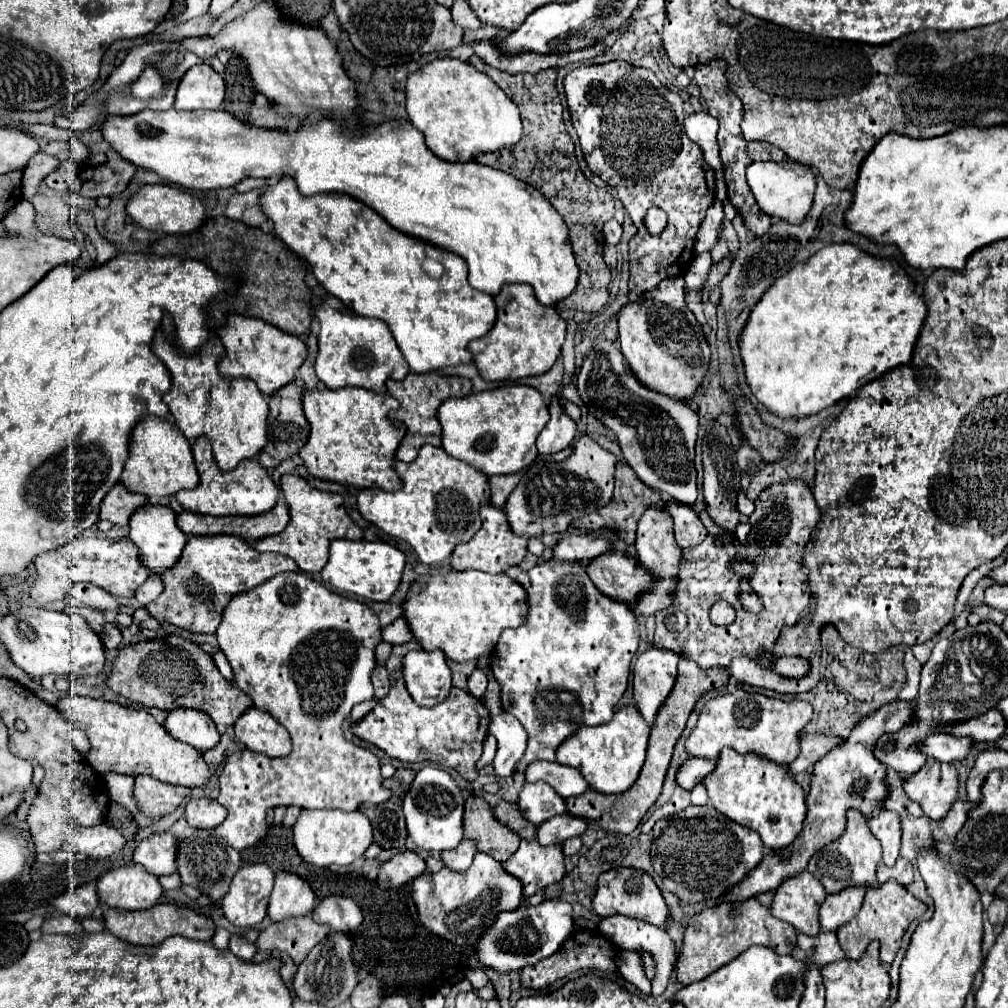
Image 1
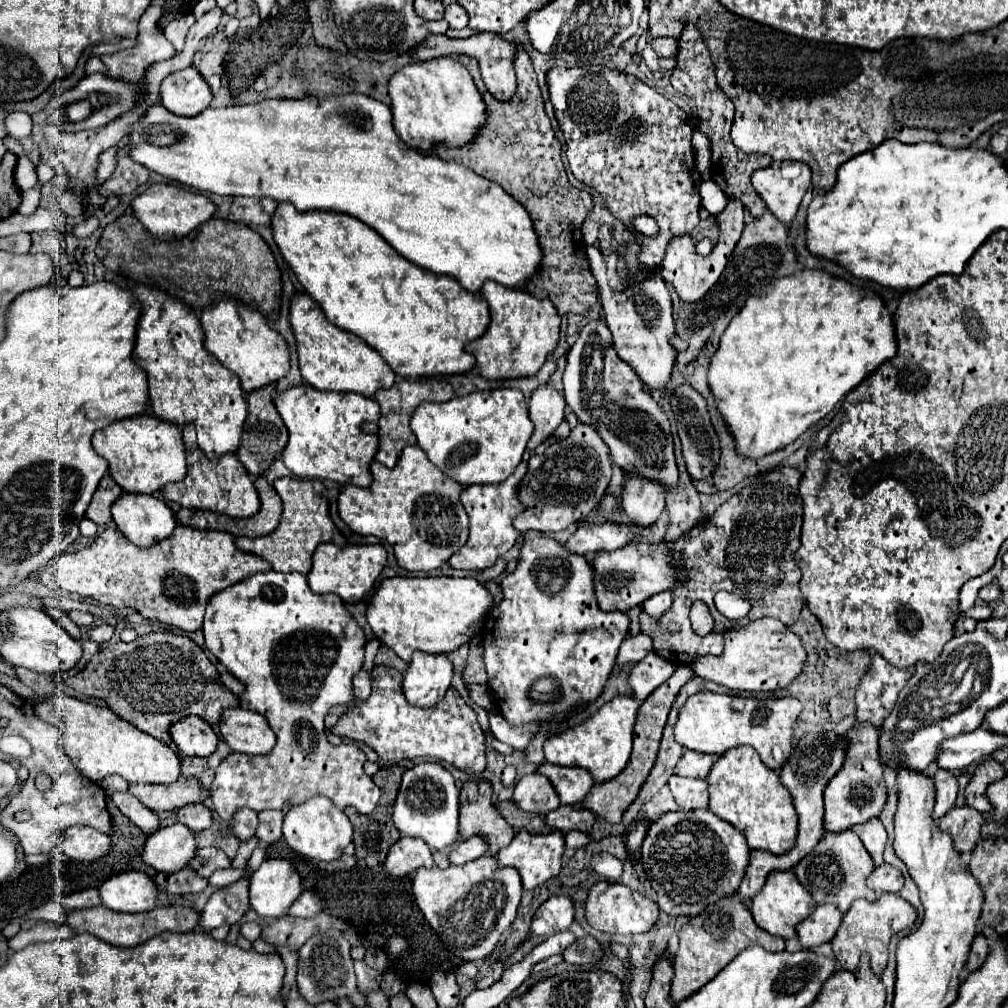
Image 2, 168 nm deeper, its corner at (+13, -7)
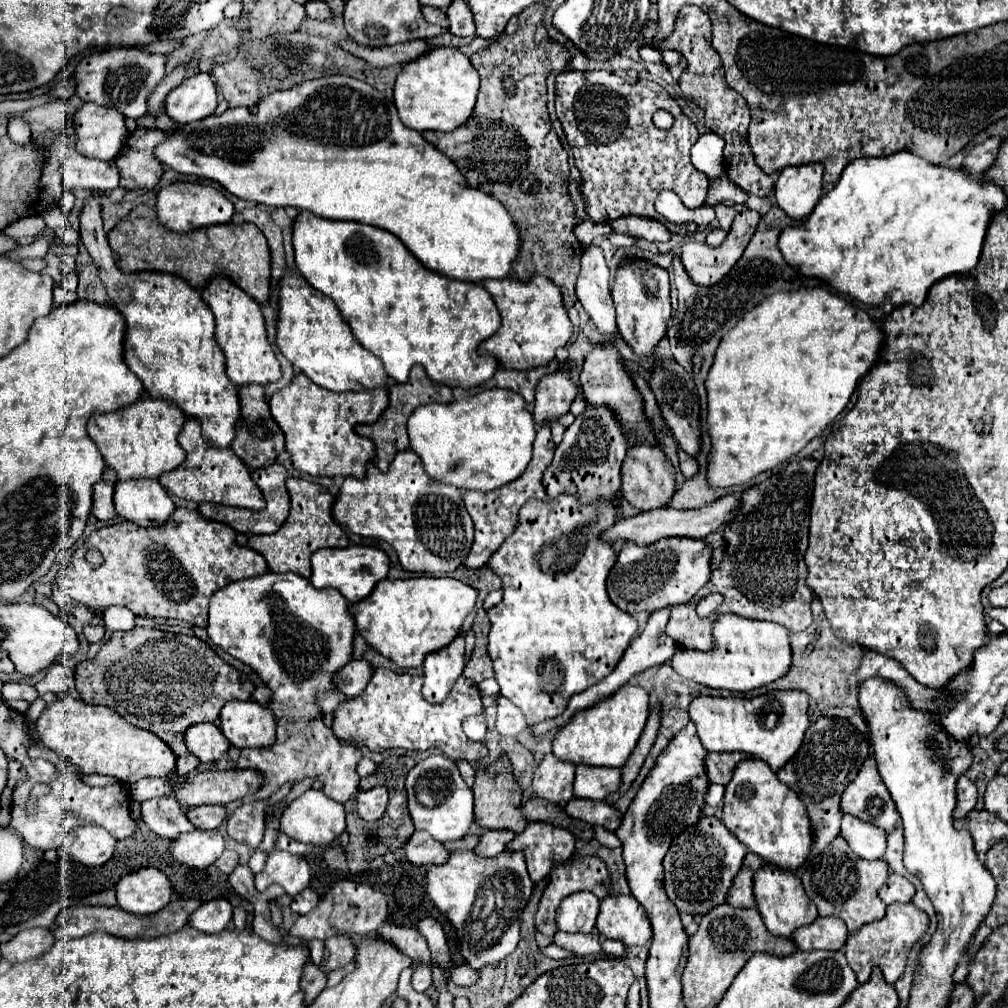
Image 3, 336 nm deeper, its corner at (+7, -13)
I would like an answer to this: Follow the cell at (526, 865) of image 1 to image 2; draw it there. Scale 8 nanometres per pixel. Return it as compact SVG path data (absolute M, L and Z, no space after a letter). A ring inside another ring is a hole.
M521 830L515 834L513 842L503 848L497 854L497 864L499 868L515 868L521 876L523 888L525 890L533 890L535 886L545 884L547 880L555 878L561 872L561 858L563 858L563 850L565 850L565 836L559 832L551 832L551 834L529 834L527 830Z

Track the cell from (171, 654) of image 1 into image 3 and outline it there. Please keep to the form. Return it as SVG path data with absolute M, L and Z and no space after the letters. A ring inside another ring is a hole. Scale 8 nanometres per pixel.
M135 626L129 632L113 632L111 638L101 646L99 654L93 660L79 662L75 668L75 684L83 702L109 706L119 716L129 720L133 726L145 728L157 734L163 742L167 742L177 758L175 772L181 776L193 772L199 764L199 760L193 754L189 754L183 742L185 730L197 722L219 720L219 712L225 706L225 702L249 700L255 690L255 684L247 678L245 672L223 662L215 654L215 650L203 640L199 640L197 636L149 630L149 628L139 628L139 626Z

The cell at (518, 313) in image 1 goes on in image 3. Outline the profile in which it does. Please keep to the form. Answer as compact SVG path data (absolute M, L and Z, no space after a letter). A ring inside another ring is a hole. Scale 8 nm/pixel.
M533 276L527 282L521 282L517 278L501 278L485 280L483 286L495 300L503 318L499 332L487 338L483 342L483 348L485 352L495 354L501 366L529 370L547 364L549 360L553 360L555 350L563 348L569 342L573 334L573 324L563 306L561 292L551 280L545 280L543 276Z

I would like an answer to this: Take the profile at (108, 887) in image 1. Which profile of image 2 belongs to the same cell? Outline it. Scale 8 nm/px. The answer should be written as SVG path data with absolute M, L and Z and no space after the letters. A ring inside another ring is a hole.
M139 870L115 874L99 888L101 904L115 912L147 912L155 906L157 892L153 880Z

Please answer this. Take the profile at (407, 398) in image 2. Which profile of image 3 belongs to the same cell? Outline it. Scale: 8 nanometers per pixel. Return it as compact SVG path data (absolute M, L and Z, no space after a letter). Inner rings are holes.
M415 364L409 372L409 380L405 384L393 384L389 388L389 406L383 410L383 414L379 416L379 420L371 426L367 426L369 430L369 438L375 444L375 464L381 472L387 472L393 456L401 450L409 448L409 436L407 436L407 418L411 416L411 412L419 406L419 404L429 404L429 402L451 402L453 394L451 388L443 386L443 384L435 384L425 370Z

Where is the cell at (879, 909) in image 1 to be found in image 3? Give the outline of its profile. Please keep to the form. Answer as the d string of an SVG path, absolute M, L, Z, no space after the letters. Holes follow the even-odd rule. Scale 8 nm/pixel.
M891 904L887 906L887 914L881 920L865 924L861 930L849 934L845 954L847 954L849 966L857 974L859 984L869 980L869 974L875 966L883 970L883 976L889 984L897 982L905 972L907 954L911 952L913 944L925 934L927 928L929 928L929 918L923 910L915 908L913 904Z

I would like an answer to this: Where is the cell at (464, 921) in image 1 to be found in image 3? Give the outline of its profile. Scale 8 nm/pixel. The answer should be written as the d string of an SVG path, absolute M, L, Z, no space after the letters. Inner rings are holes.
M457 850L445 864L429 866L427 880L427 892L455 926L461 938L461 954L471 968L497 964L517 948L521 914L533 890L523 852L505 850L495 858L481 858L473 850Z

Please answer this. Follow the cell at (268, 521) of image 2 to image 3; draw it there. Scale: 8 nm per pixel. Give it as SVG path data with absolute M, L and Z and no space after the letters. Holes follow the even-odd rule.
M273 462L269 468L257 468L257 472L251 472L251 478L261 488L261 492L263 492L263 496L267 500L267 506L261 512L249 512L247 508L229 508L229 506L221 506L221 504L199 504L199 512L205 518L225 522L233 530L243 532L243 534L273 534L273 532L277 532L281 528L281 524L287 520L287 516L289 516L289 492L285 488L287 470L285 470L283 464Z

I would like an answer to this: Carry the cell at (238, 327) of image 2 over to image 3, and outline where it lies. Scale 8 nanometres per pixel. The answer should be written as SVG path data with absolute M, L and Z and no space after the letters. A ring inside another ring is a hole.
M209 280L209 288L201 290L203 300L211 306L215 320L217 320L217 342L227 360L227 376L237 386L247 384L269 384L281 378L281 366L275 358L271 344L267 342L267 332L263 324L263 314L259 304L247 294L237 288L231 280Z

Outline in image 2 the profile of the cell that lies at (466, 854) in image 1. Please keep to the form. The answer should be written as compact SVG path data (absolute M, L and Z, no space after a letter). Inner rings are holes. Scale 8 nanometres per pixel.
M469 838L451 848L449 862L455 866L463 866L465 862L481 858L483 854L487 854L487 844L483 842L483 838Z

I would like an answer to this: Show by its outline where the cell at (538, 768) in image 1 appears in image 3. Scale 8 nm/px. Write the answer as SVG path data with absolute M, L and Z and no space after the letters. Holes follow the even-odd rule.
M577 766L575 774L575 796L589 800L603 800L617 792L621 786L621 768L593 768Z

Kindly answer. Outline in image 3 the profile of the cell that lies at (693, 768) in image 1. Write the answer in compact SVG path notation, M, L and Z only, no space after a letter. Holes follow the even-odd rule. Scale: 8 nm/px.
M709 752L705 758L707 776L715 784L727 784L741 760L747 760L745 752Z

